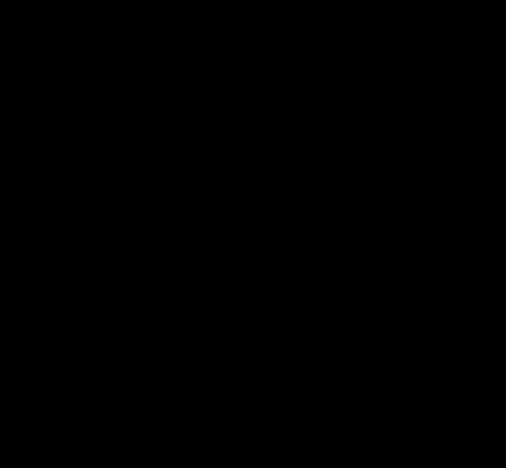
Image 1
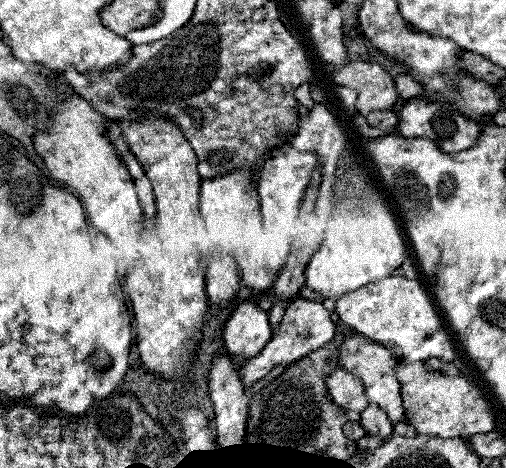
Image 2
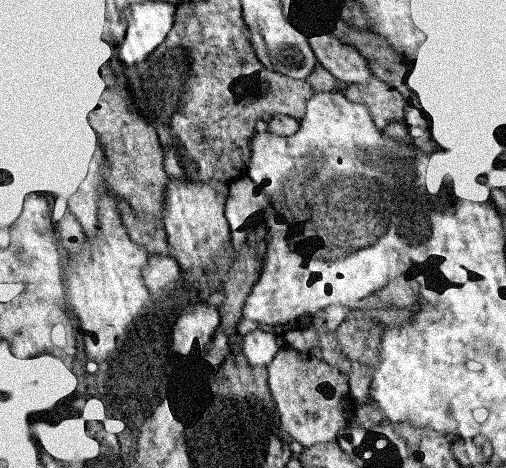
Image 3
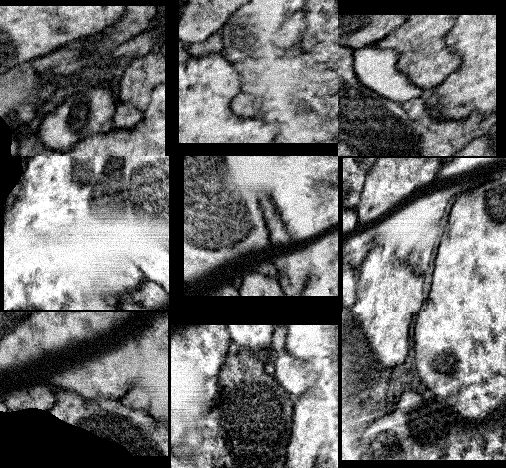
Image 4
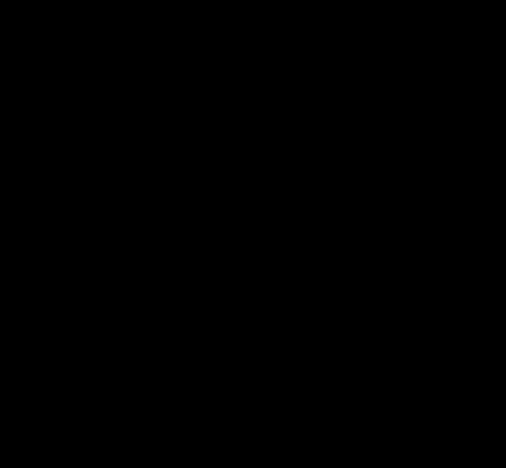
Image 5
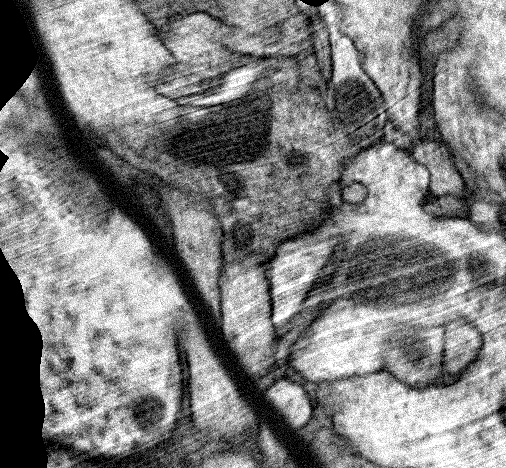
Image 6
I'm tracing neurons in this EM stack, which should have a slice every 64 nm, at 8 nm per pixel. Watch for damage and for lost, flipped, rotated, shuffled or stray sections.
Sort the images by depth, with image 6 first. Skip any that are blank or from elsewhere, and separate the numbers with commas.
6, 2, 4, 3

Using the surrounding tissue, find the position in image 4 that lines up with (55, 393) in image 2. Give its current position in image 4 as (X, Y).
(489, 402)

